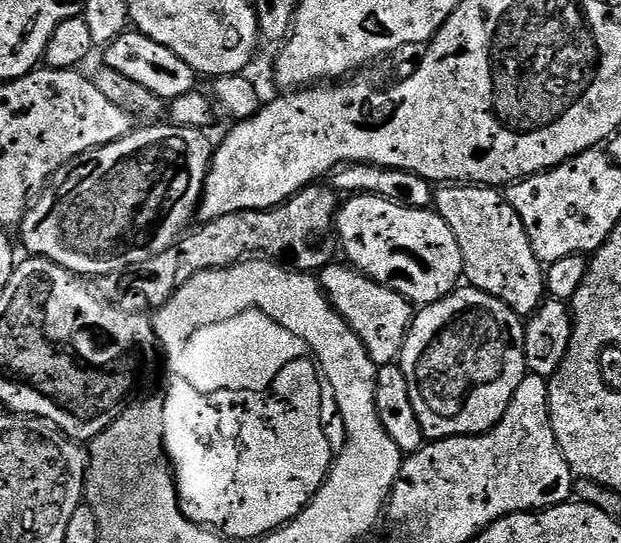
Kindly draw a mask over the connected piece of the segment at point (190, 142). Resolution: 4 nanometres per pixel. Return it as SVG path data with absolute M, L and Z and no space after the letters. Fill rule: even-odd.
M157 122L152 126L141 126L136 130L129 132L123 138L119 138L115 142L110 144L104 144L98 148L92 148L89 152L84 152L81 156L77 157L75 163L83 170L79 172L73 172L69 184L65 188L77 188L73 192L69 192L65 198L59 200L59 206L55 210L49 212L49 216L45 220L39 222L39 208L35 207L32 203L26 207L25 215L22 216L19 225L19 231L21 231L21 244L26 248L30 257L41 256L45 260L55 262L59 266L63 266L67 270L77 273L82 278L90 278L89 276L109 276L112 272L121 272L124 270L131 270L137 264L147 262L151 258L155 258L159 254L163 254L163 250L167 250L172 244L177 243L182 236L186 235L187 229L194 223L195 217L198 215L201 206L201 196L205 192L205 179L209 174L209 166L213 162L213 154L215 151L214 145L209 145L209 140L205 137L206 133L200 128L183 128L176 123L168 122L169 124L163 124L165 122ZM93 188L93 194L91 194L91 204L75 218L75 202L79 196L83 196L85 192L89 192Z

